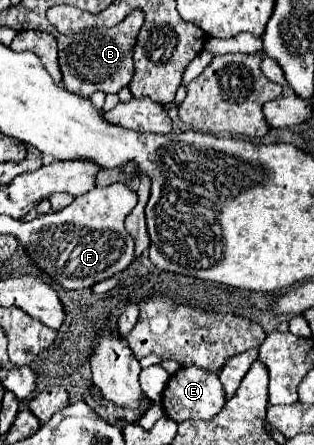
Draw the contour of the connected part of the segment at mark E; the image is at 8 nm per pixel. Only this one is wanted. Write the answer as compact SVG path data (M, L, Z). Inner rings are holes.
M197 366L179 368L177 374L173 374L169 378L167 388L163 392L165 414L169 418L173 418L175 422L183 422L183 420L191 420L191 418L193 420L209 420L222 410L226 401L225 391L219 381L217 372L203 370L203 368L197 368ZM175 416L181 416L181 418L177 420Z

